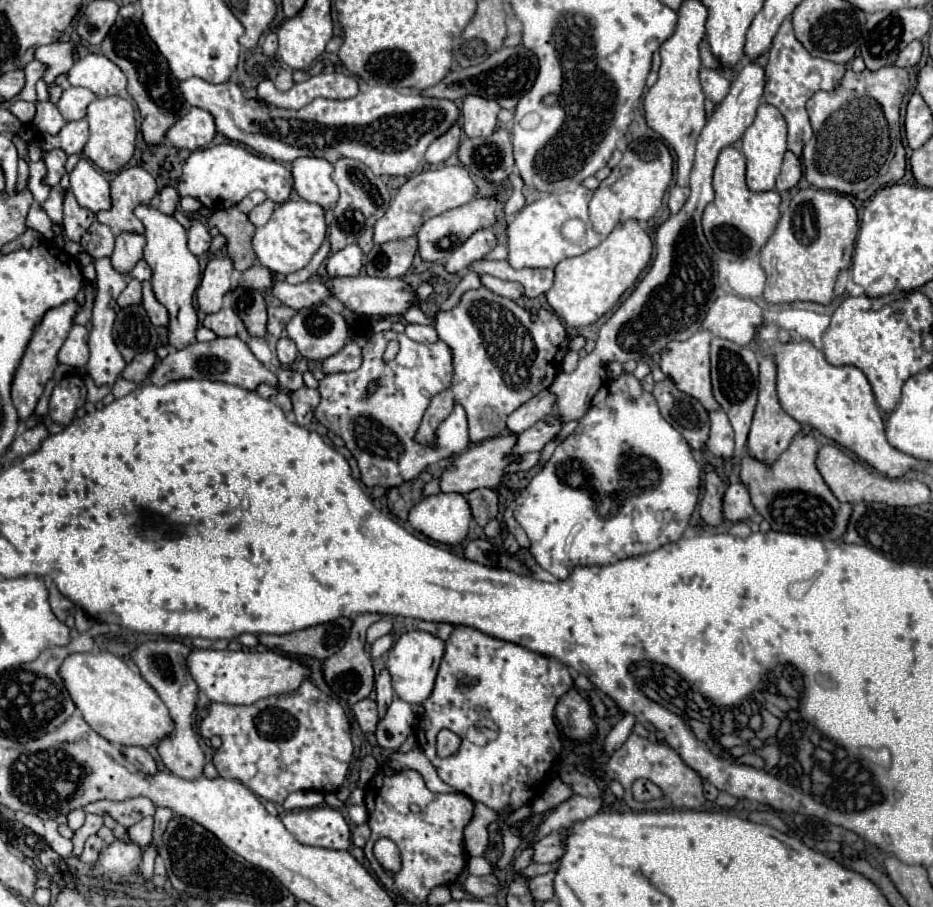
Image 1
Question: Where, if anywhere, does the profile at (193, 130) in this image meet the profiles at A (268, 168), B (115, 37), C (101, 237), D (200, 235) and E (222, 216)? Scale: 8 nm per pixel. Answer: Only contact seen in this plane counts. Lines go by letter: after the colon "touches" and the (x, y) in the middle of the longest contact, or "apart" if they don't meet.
A: touches (199, 148)
B: touches (174, 121)
C: apart
D: apart
E: apart

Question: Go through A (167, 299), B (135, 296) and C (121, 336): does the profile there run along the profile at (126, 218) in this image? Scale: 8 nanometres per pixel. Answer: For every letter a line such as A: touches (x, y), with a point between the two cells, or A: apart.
A: touches (137, 216)
B: apart
C: apart

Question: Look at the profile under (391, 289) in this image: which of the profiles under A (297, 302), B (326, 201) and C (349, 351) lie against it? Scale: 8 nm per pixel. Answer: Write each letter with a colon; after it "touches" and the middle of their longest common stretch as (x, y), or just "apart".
A: touches (327, 287)
B: apart
C: apart

